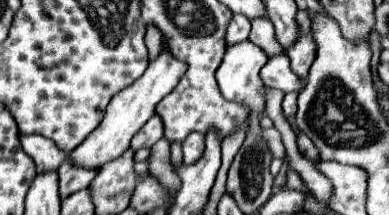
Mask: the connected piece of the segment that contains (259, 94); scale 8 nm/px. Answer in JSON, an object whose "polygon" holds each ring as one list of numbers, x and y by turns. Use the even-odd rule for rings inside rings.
{"polygon":[[242,41,234,47,228,47,224,53,222,65,216,71,216,79,218,79,224,99,242,103,248,109,248,113,264,113,266,111,266,97,264,97,266,87,260,79,260,69,264,67,266,61,268,57,264,55,264,51,260,51,252,41]]}

